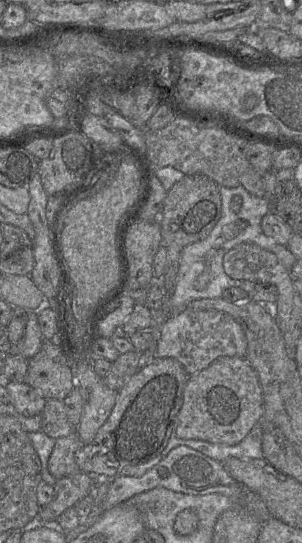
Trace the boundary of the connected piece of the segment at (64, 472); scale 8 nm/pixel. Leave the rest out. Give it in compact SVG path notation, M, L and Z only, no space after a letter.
M77 432L55 440L53 451L48 461L48 470L57 480L82 472L75 461L75 452L82 445Z

